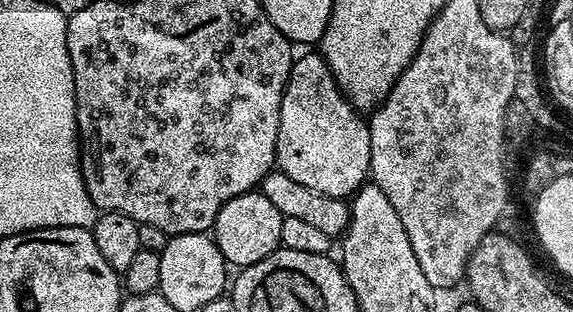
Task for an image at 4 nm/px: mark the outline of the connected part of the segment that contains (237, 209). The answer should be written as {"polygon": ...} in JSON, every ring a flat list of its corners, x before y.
{"polygon":[[258,190,247,191,243,195,233,197,217,213,217,221,213,228,213,238,217,249,221,249,223,259,232,268,242,269,269,257,281,246,281,225,284,215,268,197]]}

